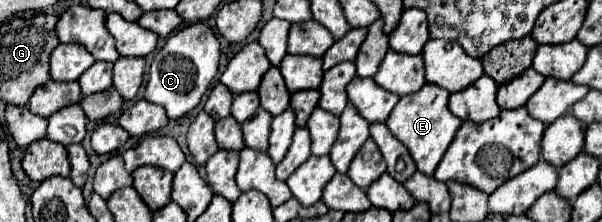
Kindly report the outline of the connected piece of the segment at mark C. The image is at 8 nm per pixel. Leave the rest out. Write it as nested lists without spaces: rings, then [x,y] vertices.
[[[195,22],[177,30],[167,38],[163,48],[155,54],[151,62],[149,80],[145,86],[145,100],[163,106],[171,120],[185,116],[201,102],[201,96],[215,78],[219,68],[219,56],[219,40],[207,24]]]

